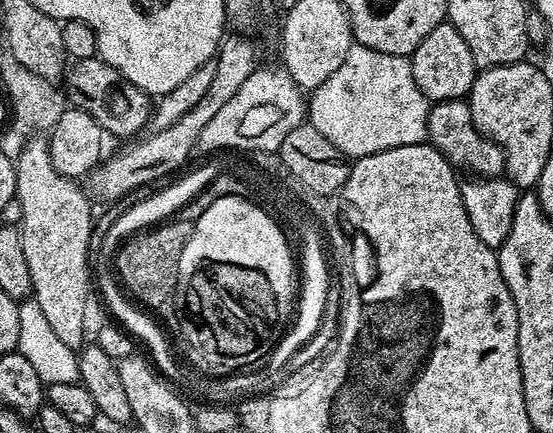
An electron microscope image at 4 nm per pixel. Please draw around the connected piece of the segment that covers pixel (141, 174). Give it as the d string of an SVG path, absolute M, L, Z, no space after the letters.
M231 33L222 40L213 61L216 65L214 80L211 81L206 96L194 109L188 110L179 121L170 126L158 128L152 132L153 135L140 138L137 141L139 143L109 159L107 157L88 174L87 189L94 198L97 196L105 201L113 201L177 170L190 157L192 151L196 150L198 139L207 122L223 109L227 101L235 97L240 86L247 81L247 77L257 69L254 45L239 35L242 34Z

